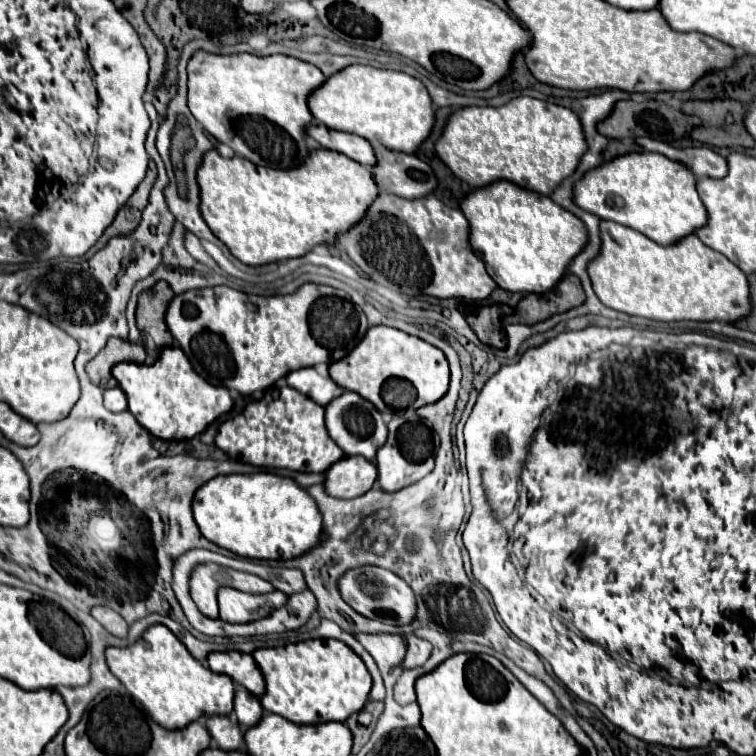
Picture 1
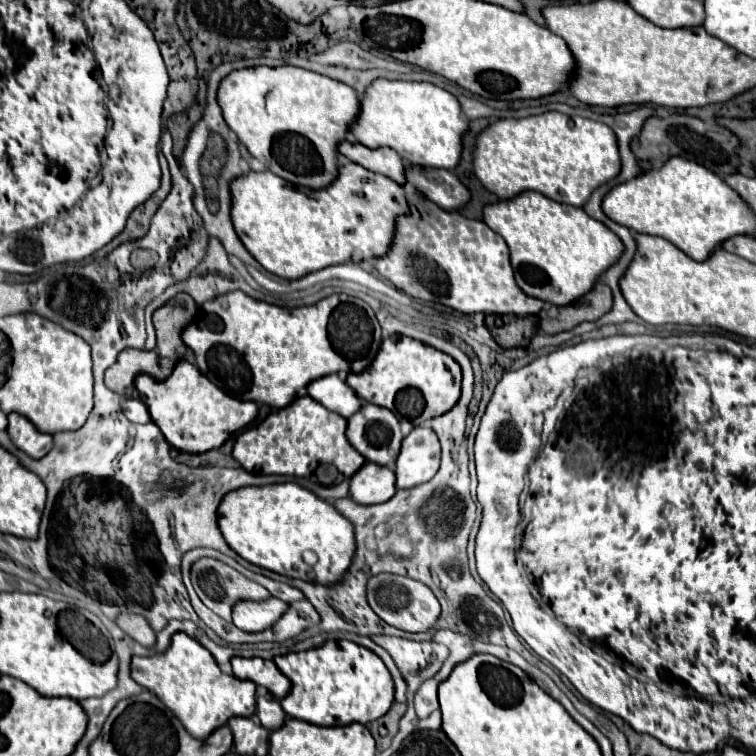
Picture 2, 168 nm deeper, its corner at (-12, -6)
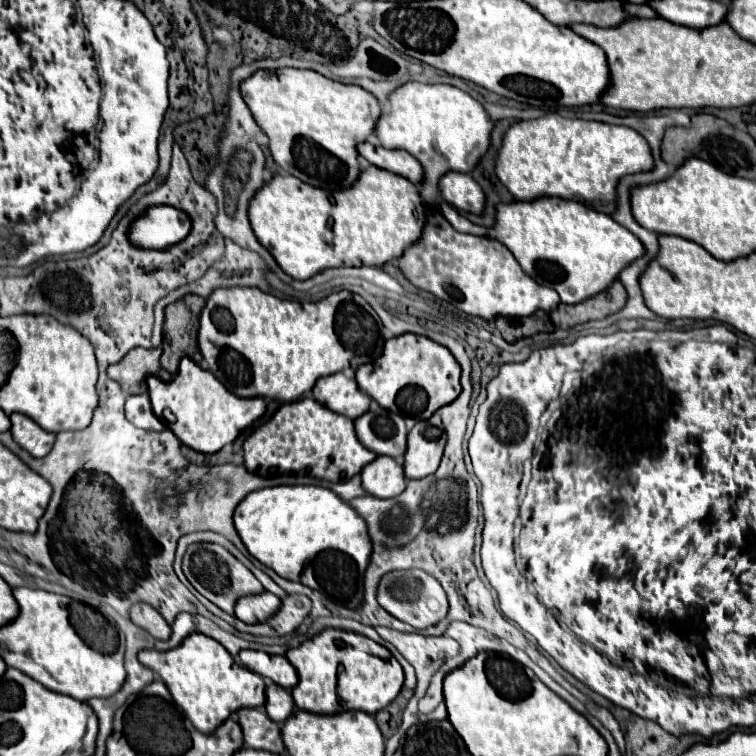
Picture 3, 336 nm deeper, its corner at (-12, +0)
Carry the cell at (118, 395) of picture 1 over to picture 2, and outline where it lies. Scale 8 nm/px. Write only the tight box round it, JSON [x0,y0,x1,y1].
[122,398,150,424]

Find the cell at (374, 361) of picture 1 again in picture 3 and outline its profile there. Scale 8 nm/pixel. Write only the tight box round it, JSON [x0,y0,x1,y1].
[356,334,462,420]

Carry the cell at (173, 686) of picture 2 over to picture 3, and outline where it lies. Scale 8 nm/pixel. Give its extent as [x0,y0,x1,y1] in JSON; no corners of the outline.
[138,634,264,734]

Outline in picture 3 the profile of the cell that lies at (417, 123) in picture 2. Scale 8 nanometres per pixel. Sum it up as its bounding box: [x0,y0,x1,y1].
[376,82,494,202]

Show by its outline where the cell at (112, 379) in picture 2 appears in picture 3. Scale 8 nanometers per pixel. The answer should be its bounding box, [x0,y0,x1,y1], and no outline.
[108,348,172,394]

